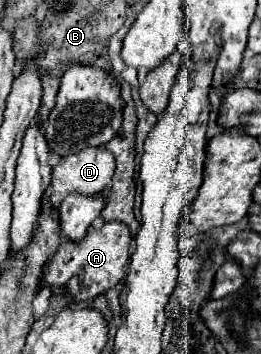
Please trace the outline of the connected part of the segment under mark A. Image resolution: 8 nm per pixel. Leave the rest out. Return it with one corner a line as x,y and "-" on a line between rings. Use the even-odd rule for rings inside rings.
105,223
101,229
89,227
87,237
81,243
71,243
67,239
61,239
57,253
47,263
49,271
43,275
43,285
63,287
73,275
81,273
81,293
75,297
75,301
93,299
125,279
129,247
131,247
131,231
125,223

